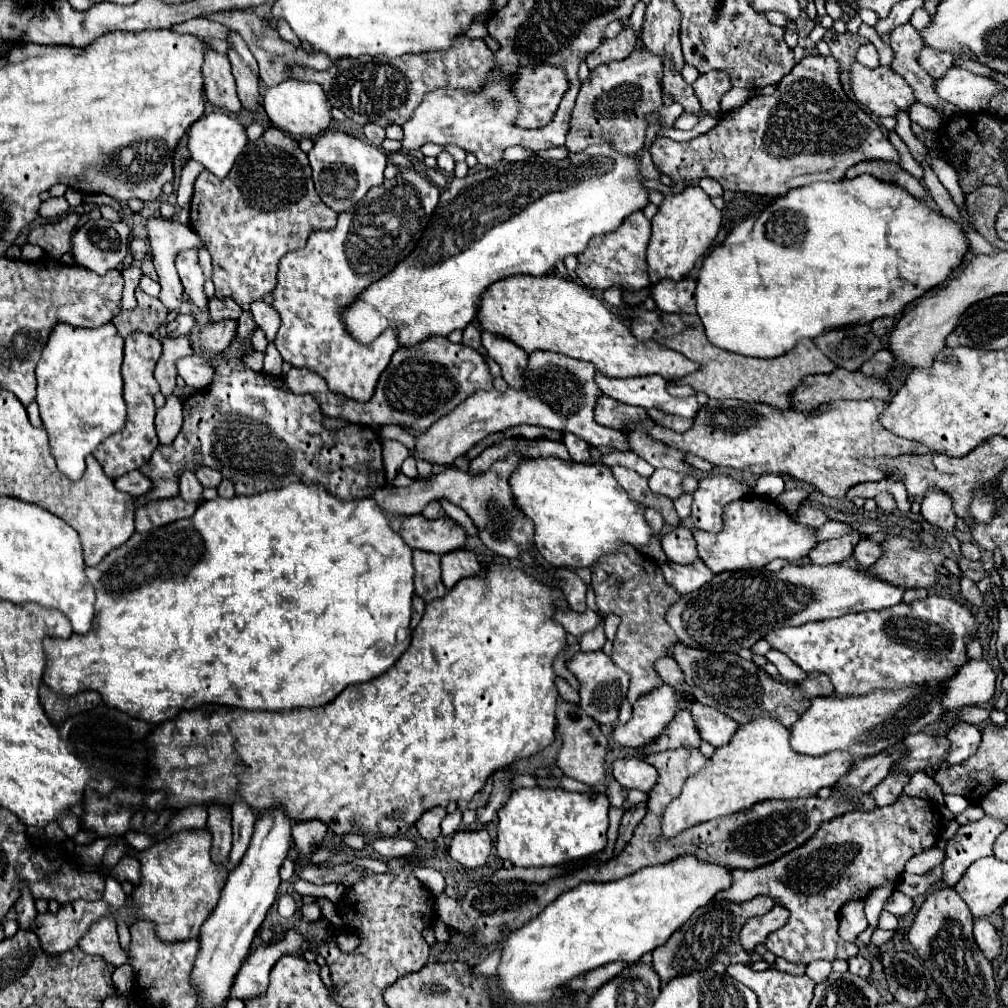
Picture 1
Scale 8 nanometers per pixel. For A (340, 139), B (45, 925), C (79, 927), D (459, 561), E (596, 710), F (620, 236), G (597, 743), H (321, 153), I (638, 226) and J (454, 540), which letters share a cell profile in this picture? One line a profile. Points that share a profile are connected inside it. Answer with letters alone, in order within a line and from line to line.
A H
B C
D
E
F I
G
J

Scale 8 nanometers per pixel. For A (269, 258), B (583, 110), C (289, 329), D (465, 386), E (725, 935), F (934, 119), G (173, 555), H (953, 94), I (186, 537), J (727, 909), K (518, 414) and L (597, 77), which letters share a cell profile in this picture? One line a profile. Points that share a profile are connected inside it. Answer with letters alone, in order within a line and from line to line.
A
B L
C
D
E J
F
G I
H
K

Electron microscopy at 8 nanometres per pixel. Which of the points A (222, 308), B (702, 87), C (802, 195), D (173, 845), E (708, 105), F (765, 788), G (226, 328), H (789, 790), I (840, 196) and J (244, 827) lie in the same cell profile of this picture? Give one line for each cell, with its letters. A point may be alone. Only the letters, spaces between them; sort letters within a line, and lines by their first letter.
A
B E
C I
D
F H
G
J

